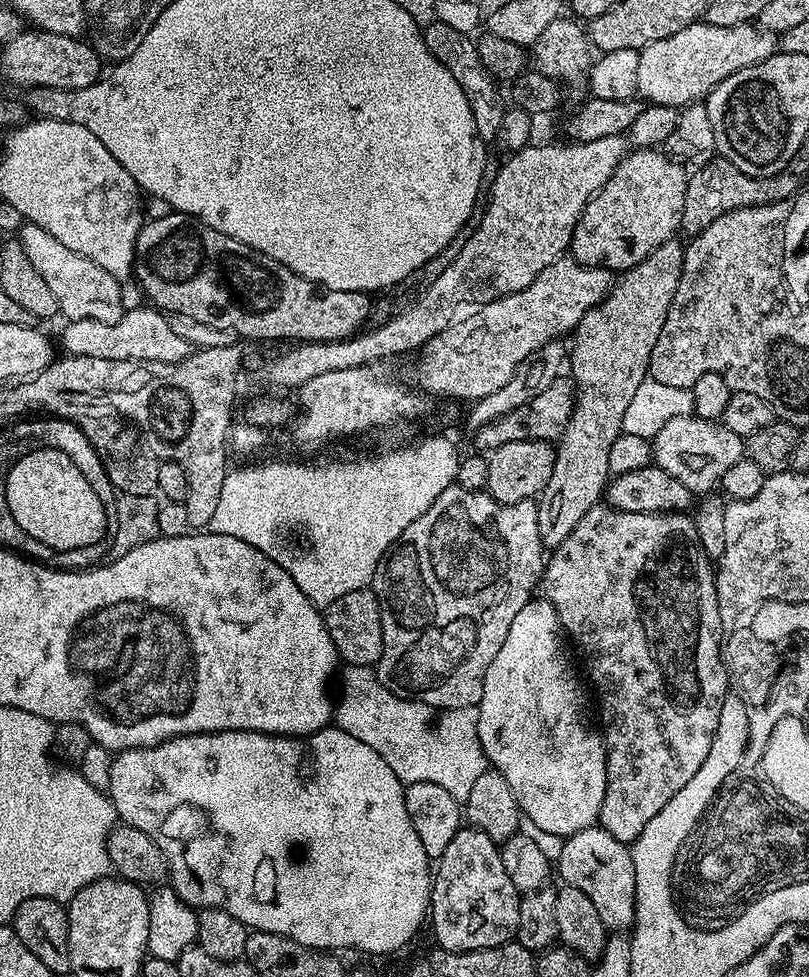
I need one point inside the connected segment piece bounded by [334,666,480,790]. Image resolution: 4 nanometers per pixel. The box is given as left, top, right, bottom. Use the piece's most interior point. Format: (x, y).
(416, 739)

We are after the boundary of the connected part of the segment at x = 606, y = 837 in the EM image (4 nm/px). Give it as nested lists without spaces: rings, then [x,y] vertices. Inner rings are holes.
[[[593,826],[578,830],[559,845],[555,871],[560,872],[563,883],[570,888],[582,890],[590,903],[598,910],[605,928],[616,934],[624,934],[636,920],[636,887],[634,886],[634,862],[629,845],[618,842],[614,834],[605,828]]]

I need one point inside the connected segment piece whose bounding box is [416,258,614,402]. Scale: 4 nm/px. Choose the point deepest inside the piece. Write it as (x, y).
(469, 360)

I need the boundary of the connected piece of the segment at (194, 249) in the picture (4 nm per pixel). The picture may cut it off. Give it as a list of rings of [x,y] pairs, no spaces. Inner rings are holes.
[[[172,212],[168,218],[161,218],[158,221],[148,220],[138,234],[136,243],[136,263],[134,265],[134,280],[140,285],[140,291],[159,311],[165,314],[177,312],[178,314],[190,314],[198,322],[206,322],[206,326],[214,326],[218,330],[230,330],[237,338],[244,336],[248,340],[288,340],[284,342],[307,342],[310,340],[347,340],[355,336],[369,323],[372,315],[373,297],[367,292],[347,292],[346,290],[314,290],[314,285],[306,278],[294,274],[286,266],[282,266],[273,260],[267,260],[262,255],[254,254],[242,242],[206,226],[201,220],[195,220],[193,216],[185,216],[183,212]]]

